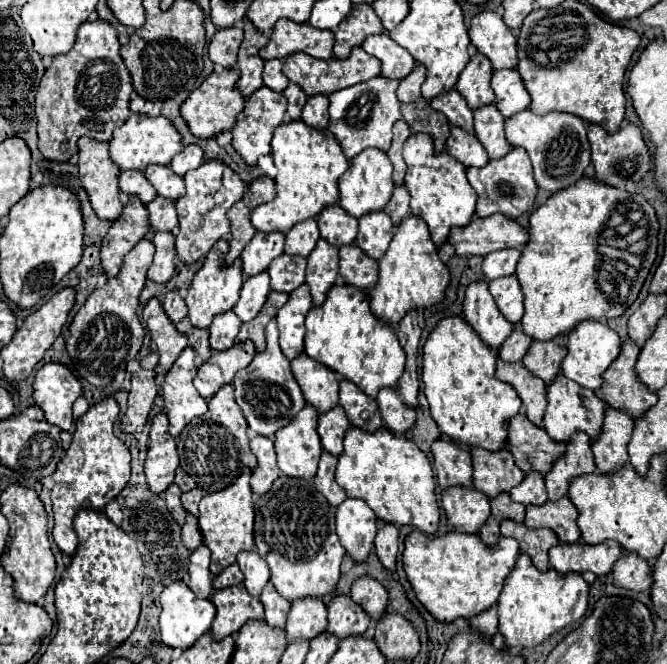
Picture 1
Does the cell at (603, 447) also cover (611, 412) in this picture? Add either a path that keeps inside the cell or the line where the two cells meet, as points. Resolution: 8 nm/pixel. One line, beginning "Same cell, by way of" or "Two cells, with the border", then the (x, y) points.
Same cell, by way of (607, 436), (615, 436)

